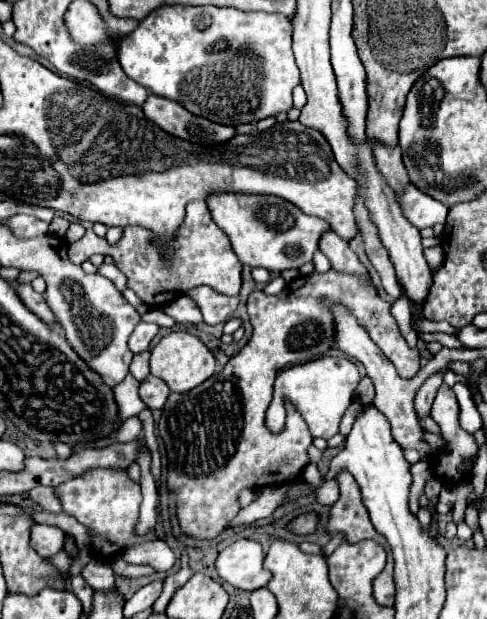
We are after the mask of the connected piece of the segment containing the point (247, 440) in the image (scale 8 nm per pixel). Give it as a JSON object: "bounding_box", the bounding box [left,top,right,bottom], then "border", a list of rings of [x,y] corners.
{"bounding_box":[159,270,421,538],"border":[[[329,270],[325,274],[309,274],[309,276],[295,278],[287,282],[283,292],[277,296],[267,296],[261,290],[251,292],[247,308],[249,308],[249,322],[253,326],[253,334],[247,346],[243,346],[241,352],[235,354],[217,376],[211,376],[209,380],[205,380],[203,384],[195,386],[189,392],[171,394],[165,402],[165,408],[159,420],[159,434],[165,440],[167,456],[169,456],[167,484],[171,490],[177,492],[177,516],[179,516],[179,524],[183,532],[195,538],[215,538],[237,516],[239,490],[281,484],[281,472],[289,476],[285,482],[299,478],[299,474],[309,462],[307,448],[311,446],[313,436],[305,420],[299,416],[299,412],[295,412],[297,408],[291,402],[285,404],[287,424],[281,434],[271,434],[265,428],[265,422],[263,422],[265,410],[271,402],[271,388],[273,388],[275,376],[281,368],[291,366],[293,362],[301,364],[301,362],[321,358],[335,346],[335,318],[333,318],[331,308],[337,304],[345,306],[357,318],[357,322],[367,330],[371,340],[381,348],[385,358],[389,358],[395,364],[401,378],[411,378],[417,374],[417,370],[421,368],[419,350],[411,348],[403,340],[395,324],[395,318],[389,312],[391,306],[377,296],[377,290],[373,284],[363,286],[353,276],[345,276],[345,274]]]}

